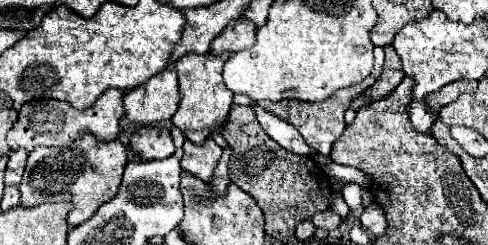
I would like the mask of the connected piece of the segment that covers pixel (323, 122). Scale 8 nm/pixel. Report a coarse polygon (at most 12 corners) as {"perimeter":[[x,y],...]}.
{"perimeter":[[375,47],[367,79],[339,89],[323,103],[261,101],[265,111],[291,123],[321,155],[345,129],[351,101],[381,75],[385,53]]}

